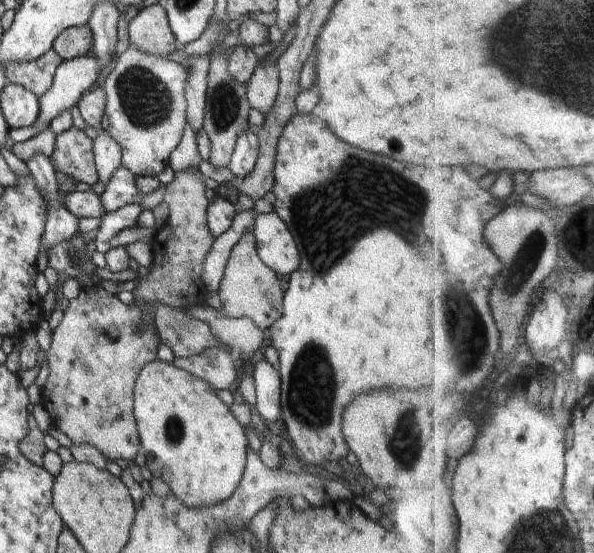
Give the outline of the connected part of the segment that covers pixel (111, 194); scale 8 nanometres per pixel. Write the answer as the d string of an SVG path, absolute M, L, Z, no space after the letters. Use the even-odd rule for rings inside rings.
M120 166L120 169L112 175L110 181L105 185L105 190L100 196L100 203L104 207L104 213L110 215L130 203L138 203L145 209L153 211L164 201L164 189L166 185L161 183L160 191L154 191L144 195L136 187L136 176L130 169Z

